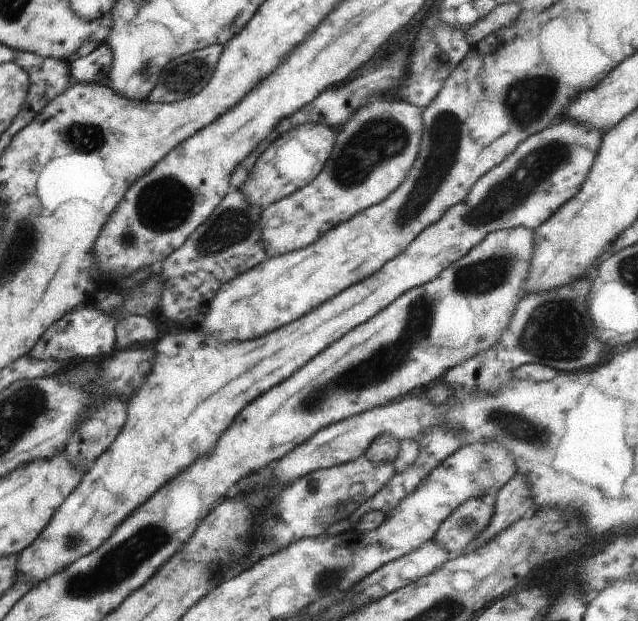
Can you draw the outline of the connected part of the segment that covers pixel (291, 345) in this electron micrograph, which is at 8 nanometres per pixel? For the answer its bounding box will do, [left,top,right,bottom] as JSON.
[16,117,602,584]

